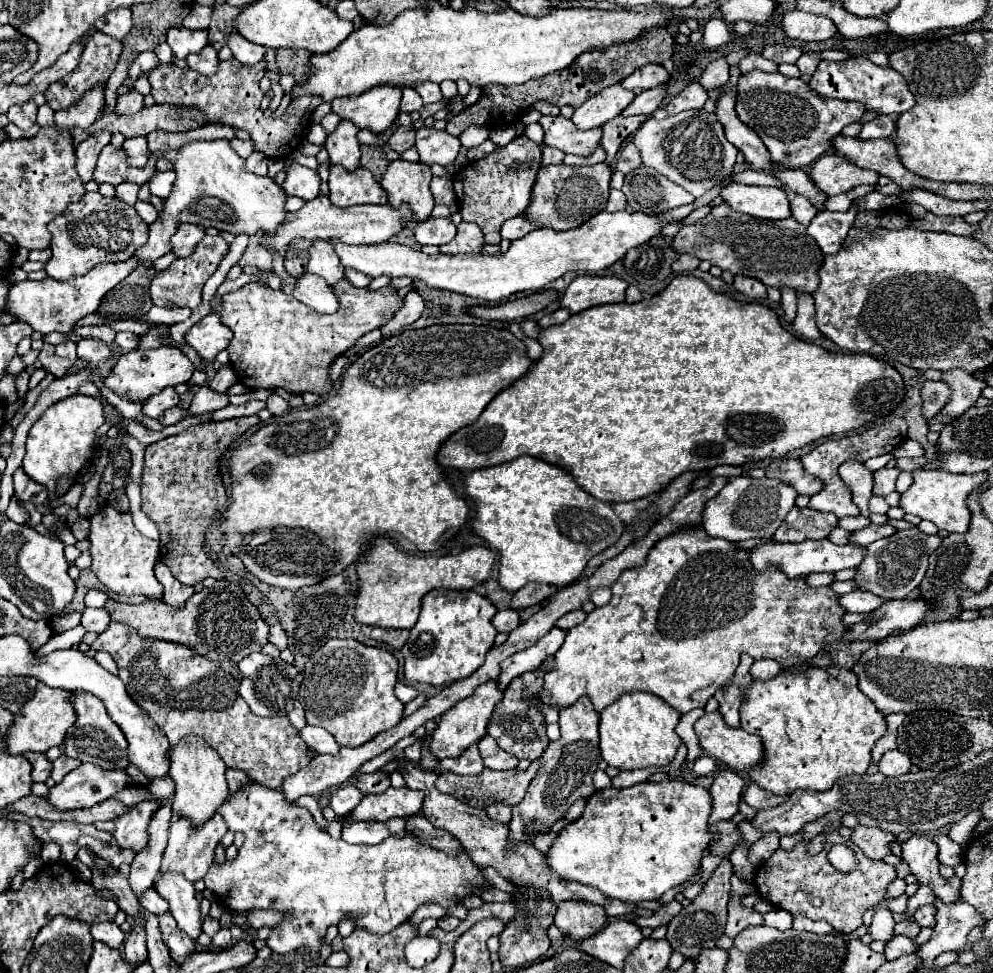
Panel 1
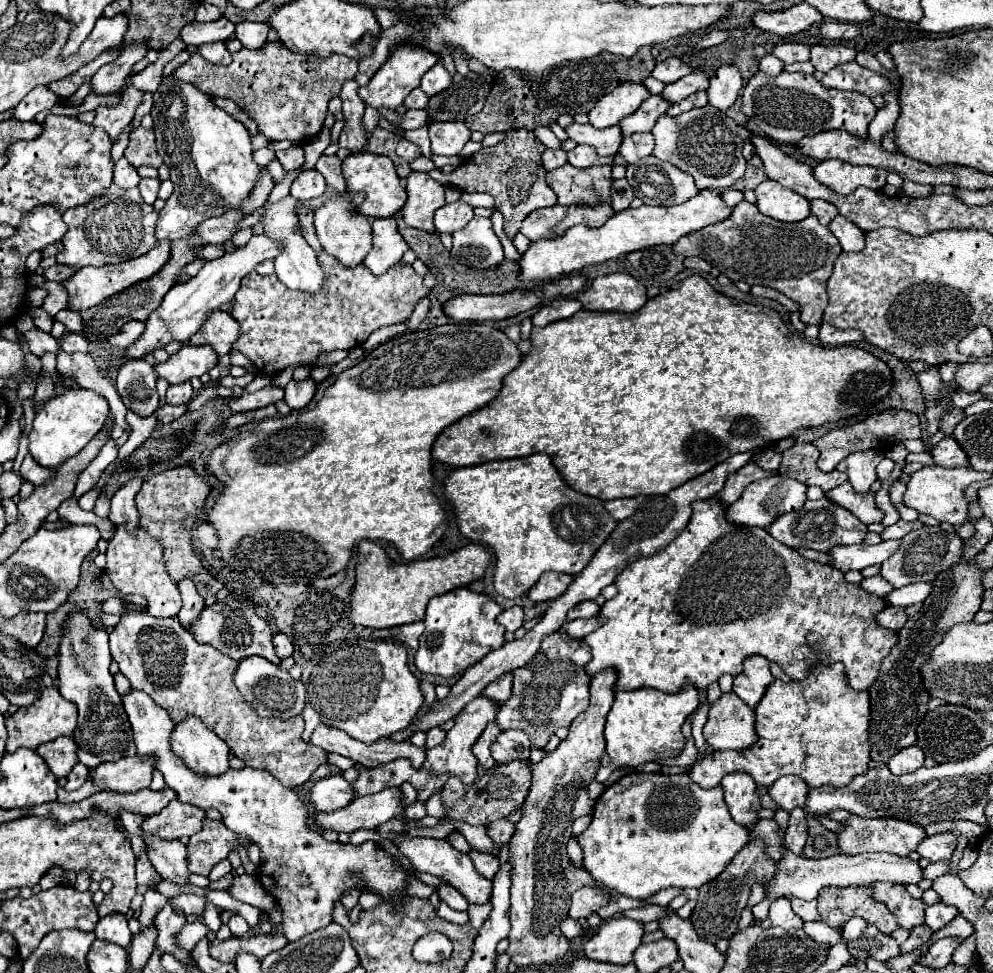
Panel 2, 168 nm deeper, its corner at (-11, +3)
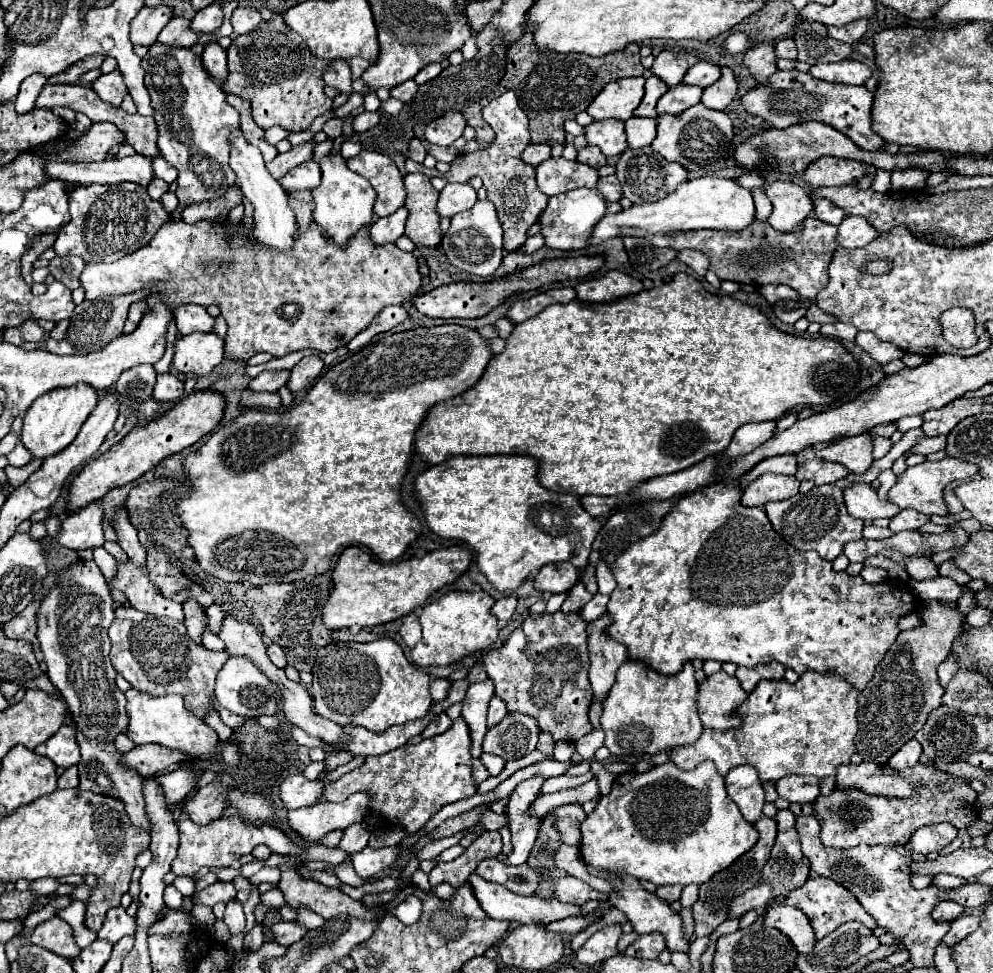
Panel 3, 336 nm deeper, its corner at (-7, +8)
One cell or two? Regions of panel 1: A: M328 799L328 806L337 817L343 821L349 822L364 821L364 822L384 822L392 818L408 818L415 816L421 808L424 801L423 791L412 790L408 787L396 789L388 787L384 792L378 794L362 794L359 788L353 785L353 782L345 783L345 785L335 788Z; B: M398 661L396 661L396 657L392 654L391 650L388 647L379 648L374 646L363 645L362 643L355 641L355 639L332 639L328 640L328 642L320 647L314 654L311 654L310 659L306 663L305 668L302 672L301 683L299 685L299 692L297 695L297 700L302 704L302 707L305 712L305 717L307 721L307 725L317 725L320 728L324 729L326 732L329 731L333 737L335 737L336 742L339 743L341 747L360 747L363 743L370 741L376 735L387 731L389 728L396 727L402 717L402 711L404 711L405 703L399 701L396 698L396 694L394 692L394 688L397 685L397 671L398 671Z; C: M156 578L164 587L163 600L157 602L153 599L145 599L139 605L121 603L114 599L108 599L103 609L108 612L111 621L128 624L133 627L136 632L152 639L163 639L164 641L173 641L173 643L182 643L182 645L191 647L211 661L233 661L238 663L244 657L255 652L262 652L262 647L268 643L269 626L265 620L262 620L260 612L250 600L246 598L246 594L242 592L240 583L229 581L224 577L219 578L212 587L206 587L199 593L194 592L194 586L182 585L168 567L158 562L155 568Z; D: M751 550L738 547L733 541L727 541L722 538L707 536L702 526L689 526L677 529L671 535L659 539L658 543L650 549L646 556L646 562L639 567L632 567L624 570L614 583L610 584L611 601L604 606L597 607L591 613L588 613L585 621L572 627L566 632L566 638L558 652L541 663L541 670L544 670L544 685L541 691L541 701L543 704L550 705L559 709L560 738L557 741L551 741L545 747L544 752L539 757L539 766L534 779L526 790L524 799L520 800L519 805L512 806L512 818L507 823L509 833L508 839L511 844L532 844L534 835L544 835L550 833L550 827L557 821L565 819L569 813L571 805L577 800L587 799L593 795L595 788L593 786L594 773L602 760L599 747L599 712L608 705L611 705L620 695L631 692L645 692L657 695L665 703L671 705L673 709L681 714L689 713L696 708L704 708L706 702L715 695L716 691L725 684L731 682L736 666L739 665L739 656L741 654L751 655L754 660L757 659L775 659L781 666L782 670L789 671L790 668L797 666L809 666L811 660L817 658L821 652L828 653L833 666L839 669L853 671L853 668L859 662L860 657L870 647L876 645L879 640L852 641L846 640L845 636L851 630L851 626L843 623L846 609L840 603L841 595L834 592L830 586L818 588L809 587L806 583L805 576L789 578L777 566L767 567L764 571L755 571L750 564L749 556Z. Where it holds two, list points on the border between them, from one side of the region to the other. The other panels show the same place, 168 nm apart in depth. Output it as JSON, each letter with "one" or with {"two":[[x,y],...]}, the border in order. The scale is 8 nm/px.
{"A":{"two":[[364,794],[357,805],[341,818]]},"B":"one","C":{"two":[[195,592],[185,602],[183,607],[179,609],[173,609],[162,600]]},"D":{"two":[[559,709],[563,706],[568,706],[578,698],[586,696],[598,712]]}}

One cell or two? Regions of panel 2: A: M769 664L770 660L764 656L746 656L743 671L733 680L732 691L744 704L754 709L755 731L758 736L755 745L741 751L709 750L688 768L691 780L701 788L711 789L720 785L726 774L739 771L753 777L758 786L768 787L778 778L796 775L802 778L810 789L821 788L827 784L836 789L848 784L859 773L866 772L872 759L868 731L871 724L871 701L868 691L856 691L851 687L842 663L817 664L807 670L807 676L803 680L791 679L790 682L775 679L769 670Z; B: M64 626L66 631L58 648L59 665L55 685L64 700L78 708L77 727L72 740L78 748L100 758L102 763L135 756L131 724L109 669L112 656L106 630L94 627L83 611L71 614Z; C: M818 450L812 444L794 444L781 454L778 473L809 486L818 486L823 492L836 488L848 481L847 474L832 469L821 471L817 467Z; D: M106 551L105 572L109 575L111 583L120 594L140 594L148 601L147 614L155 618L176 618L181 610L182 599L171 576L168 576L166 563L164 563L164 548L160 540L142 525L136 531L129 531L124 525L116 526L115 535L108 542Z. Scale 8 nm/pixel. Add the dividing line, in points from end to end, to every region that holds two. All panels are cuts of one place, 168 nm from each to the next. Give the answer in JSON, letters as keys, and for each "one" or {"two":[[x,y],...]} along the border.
{"A":{"two":[[776,679],[766,688],[755,709]]},"B":"one","C":"one","D":"one"}

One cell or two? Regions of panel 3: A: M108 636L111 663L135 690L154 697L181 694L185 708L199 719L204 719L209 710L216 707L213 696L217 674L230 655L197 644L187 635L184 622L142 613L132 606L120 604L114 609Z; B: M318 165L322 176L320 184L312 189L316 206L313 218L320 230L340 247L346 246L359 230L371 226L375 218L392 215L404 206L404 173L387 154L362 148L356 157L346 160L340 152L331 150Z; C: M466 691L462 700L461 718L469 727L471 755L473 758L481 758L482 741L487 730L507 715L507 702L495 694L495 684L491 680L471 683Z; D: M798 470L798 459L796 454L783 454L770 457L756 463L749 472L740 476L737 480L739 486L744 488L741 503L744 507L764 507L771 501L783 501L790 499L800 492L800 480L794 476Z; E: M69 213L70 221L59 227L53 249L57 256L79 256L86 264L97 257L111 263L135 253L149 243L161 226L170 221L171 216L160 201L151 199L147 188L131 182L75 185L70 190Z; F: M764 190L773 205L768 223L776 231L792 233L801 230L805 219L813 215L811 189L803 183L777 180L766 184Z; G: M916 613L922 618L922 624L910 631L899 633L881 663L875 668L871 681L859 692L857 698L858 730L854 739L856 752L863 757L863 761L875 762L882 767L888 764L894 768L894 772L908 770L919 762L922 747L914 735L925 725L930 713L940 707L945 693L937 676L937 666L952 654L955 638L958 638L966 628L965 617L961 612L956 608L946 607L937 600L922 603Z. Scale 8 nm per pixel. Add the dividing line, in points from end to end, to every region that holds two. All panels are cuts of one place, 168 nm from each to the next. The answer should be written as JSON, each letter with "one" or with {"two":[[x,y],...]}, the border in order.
{"A":"one","B":{"two":[[347,160],[346,164],[360,174],[375,191],[375,217]]},"C":{"two":[[495,694],[490,699],[486,709],[485,721],[488,727]]},"D":{"two":[[793,476],[765,472],[754,478],[744,488]]},"E":"one","F":"one","G":{"two":[[913,738],[907,740],[887,760],[888,763]]}}

